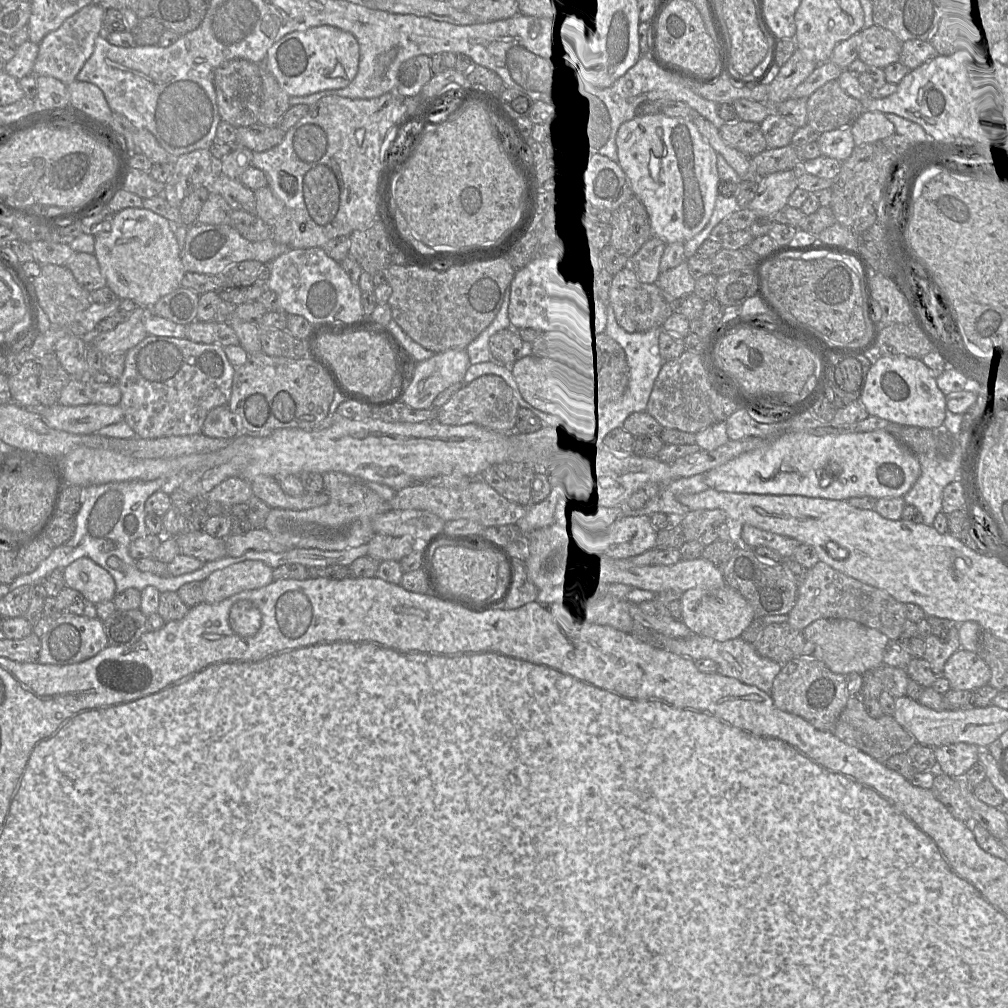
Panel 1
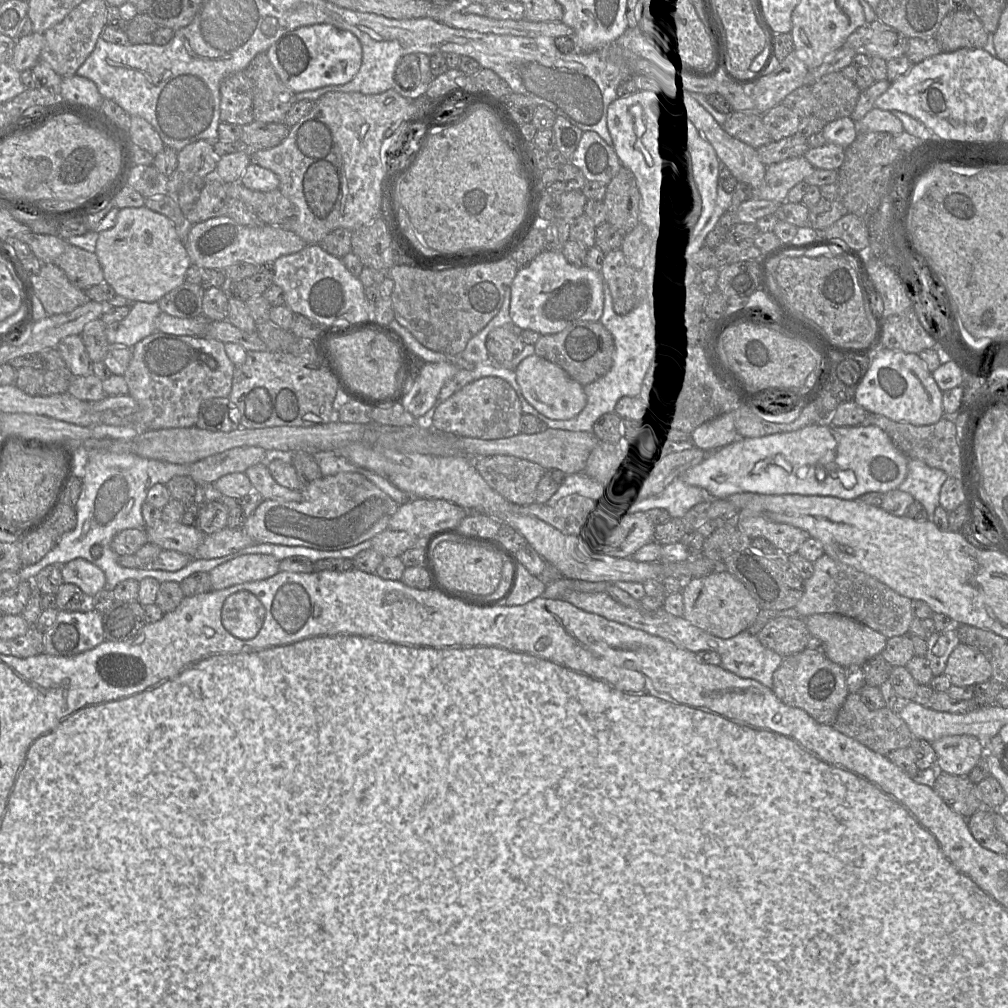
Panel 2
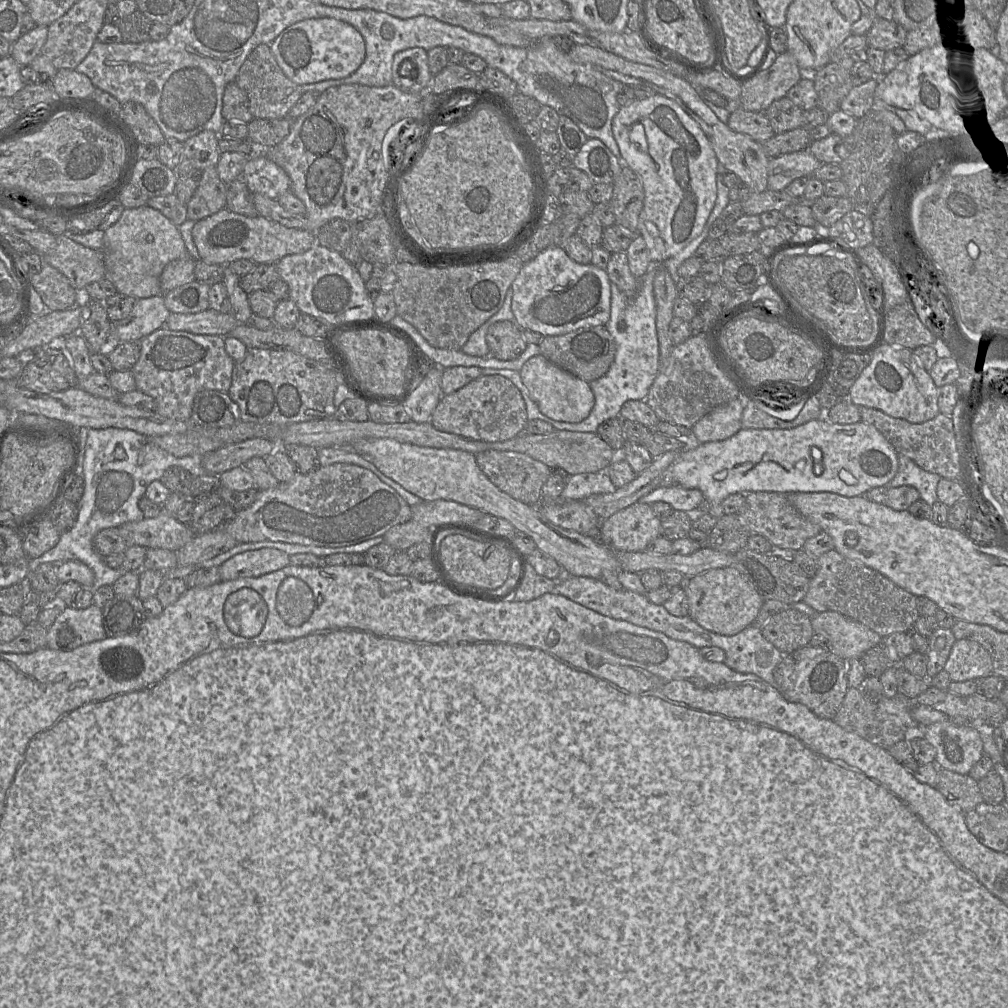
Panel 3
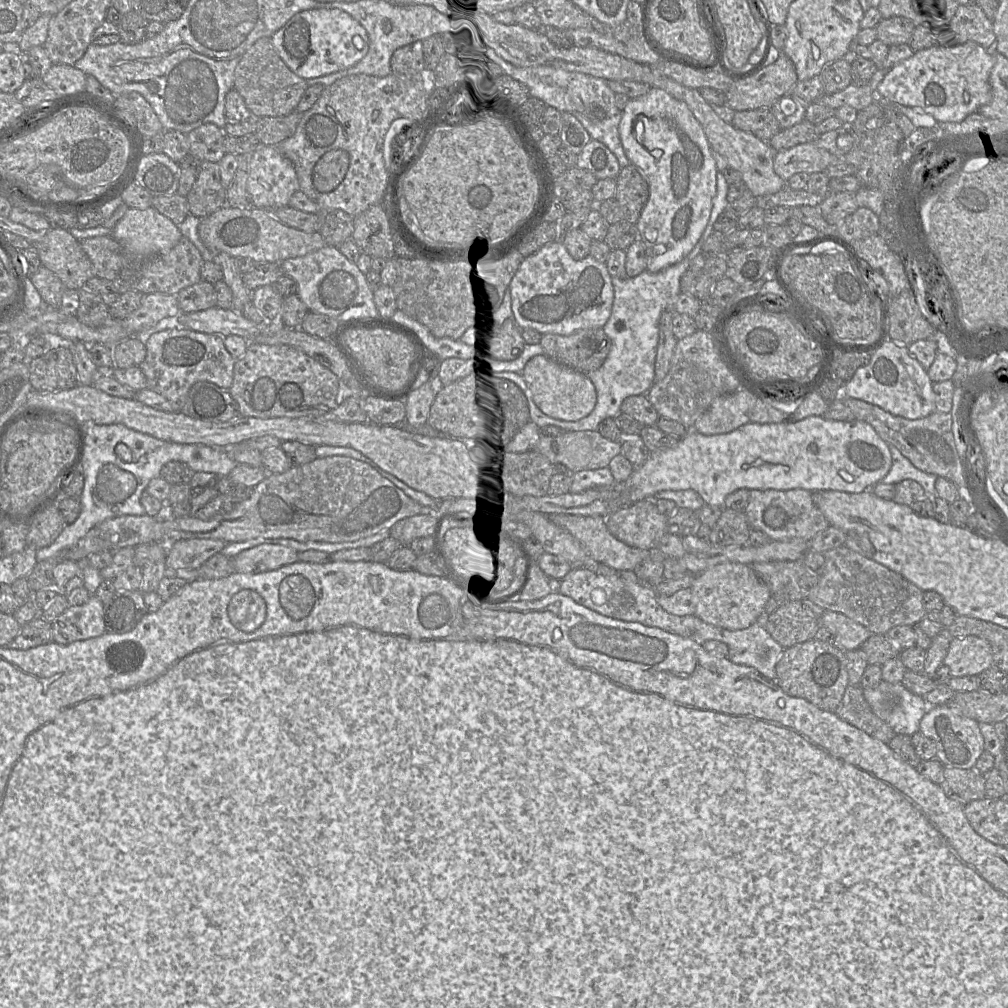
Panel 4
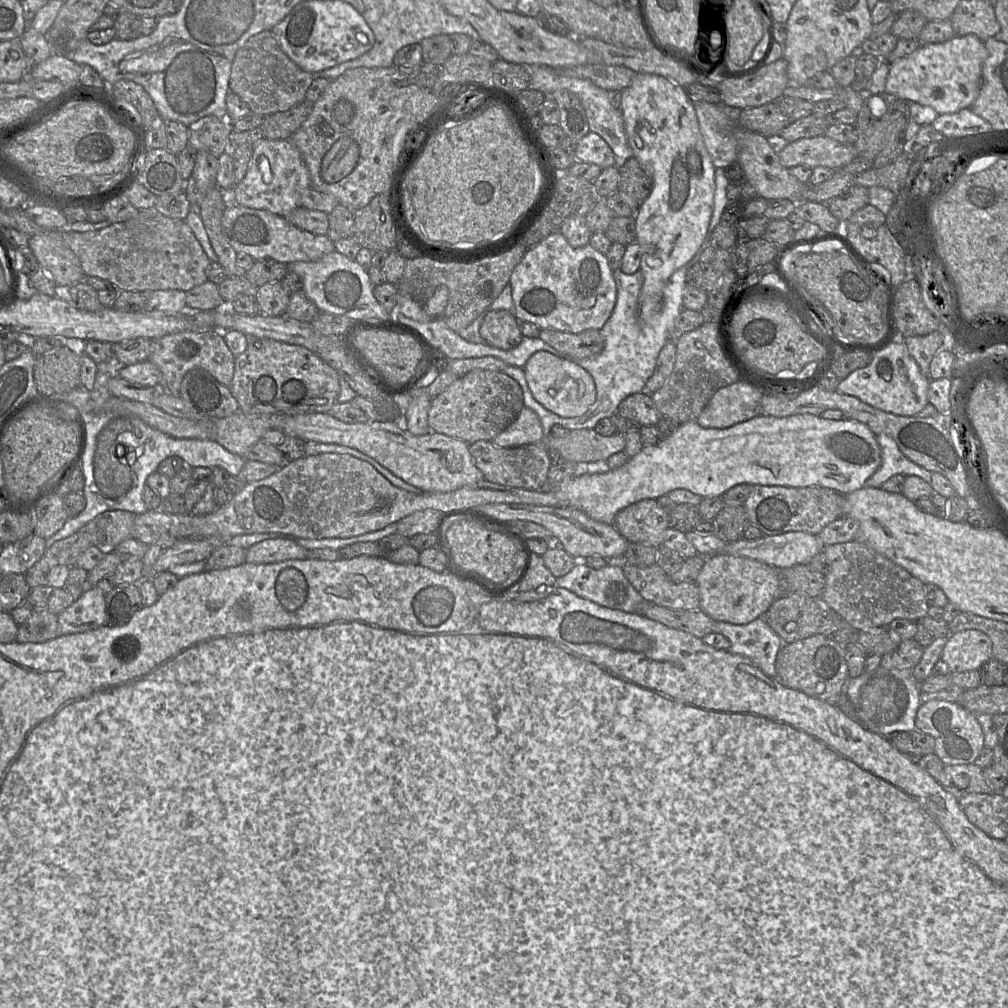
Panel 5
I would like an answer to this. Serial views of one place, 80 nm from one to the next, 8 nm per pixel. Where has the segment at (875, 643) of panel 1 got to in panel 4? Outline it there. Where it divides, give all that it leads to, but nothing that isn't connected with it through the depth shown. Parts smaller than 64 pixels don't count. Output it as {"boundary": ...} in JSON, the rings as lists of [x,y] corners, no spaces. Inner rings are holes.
{"boundary":[[[825,610],[819,626],[826,627],[834,636],[834,645],[843,651],[857,649],[873,633],[842,613]]]}

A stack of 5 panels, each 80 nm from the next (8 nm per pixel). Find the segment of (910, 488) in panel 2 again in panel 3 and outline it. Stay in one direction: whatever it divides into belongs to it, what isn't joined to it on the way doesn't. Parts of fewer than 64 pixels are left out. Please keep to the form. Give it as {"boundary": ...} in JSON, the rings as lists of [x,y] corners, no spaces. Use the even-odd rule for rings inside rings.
{"boundary":[[[898,454],[898,471],[892,480],[884,486],[888,489],[903,485],[912,486],[919,492],[920,499],[932,507],[938,500],[936,488],[941,478],[938,474],[923,470],[903,454]]]}

